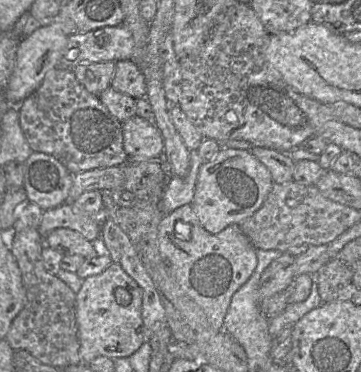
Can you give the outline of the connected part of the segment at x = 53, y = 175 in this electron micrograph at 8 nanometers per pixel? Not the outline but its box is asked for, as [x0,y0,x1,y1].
[24,152,73,211]

